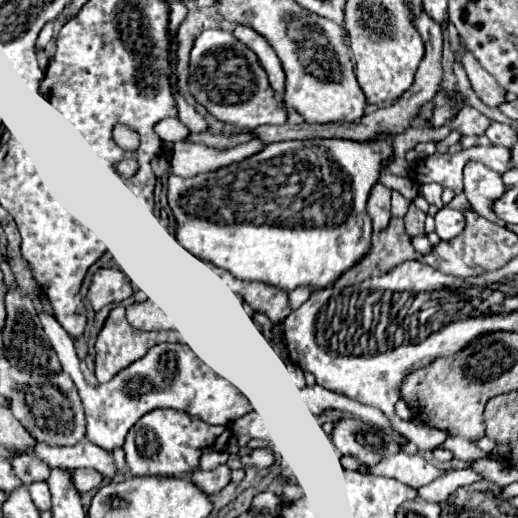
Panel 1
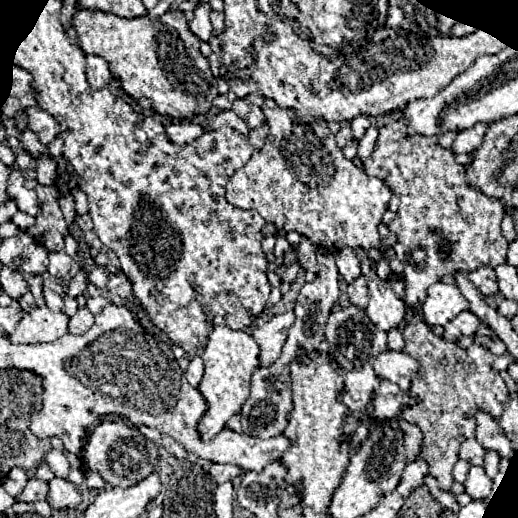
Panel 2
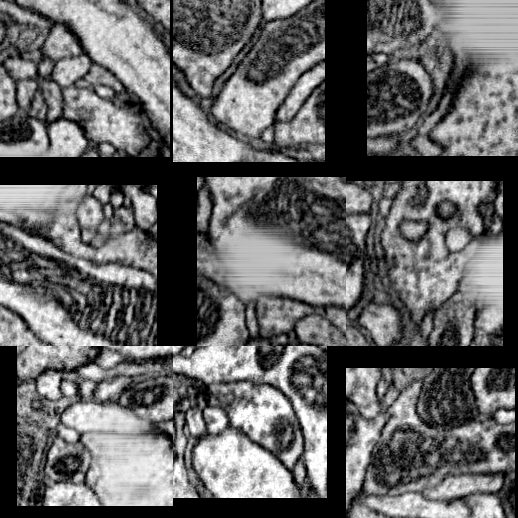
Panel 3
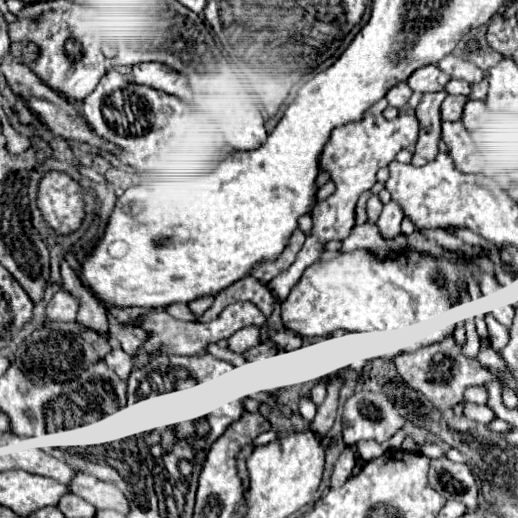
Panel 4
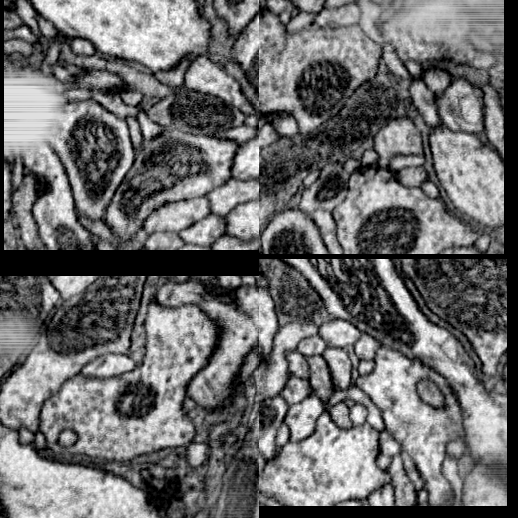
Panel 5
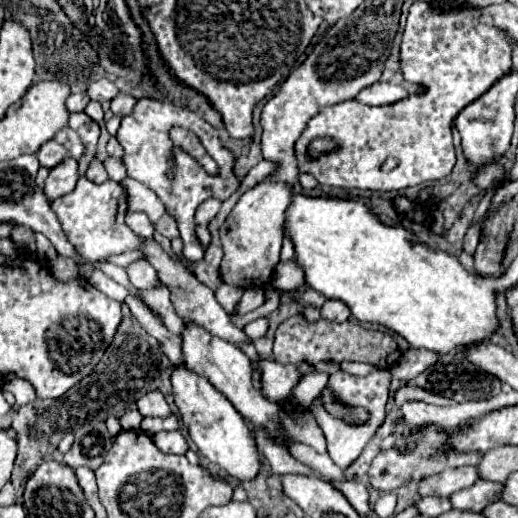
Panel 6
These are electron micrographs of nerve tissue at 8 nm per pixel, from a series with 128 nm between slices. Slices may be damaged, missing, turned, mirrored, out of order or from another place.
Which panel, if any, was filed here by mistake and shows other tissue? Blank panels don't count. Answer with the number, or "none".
2

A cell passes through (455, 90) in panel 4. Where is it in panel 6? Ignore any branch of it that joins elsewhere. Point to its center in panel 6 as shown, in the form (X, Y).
(74, 103)

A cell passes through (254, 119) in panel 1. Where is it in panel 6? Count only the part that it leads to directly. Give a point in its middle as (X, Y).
(458, 53)

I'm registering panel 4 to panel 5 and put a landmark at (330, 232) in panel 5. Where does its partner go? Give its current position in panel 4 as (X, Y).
(437, 515)

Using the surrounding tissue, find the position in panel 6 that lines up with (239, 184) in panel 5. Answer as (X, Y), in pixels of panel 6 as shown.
(494, 452)

